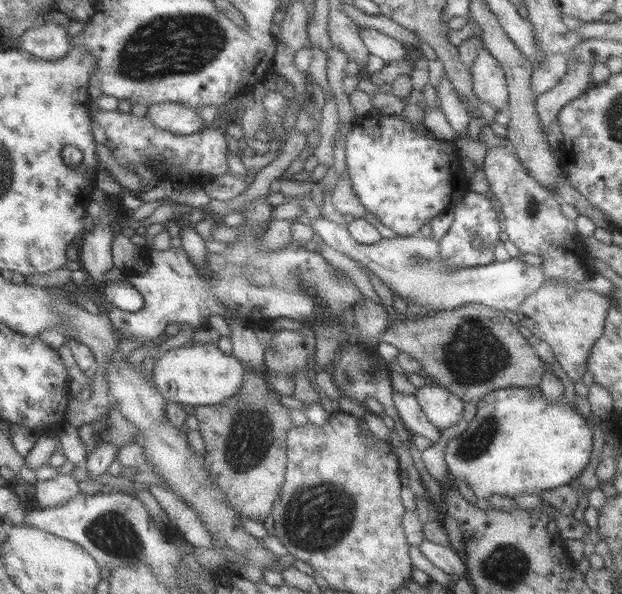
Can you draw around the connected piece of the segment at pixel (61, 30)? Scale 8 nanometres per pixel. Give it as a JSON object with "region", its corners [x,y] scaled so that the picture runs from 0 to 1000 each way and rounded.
{"region":[[[95,40],[50,49],[37,62],[35,81],[72,101],[101,101],[119,79],[108,49]]]}

